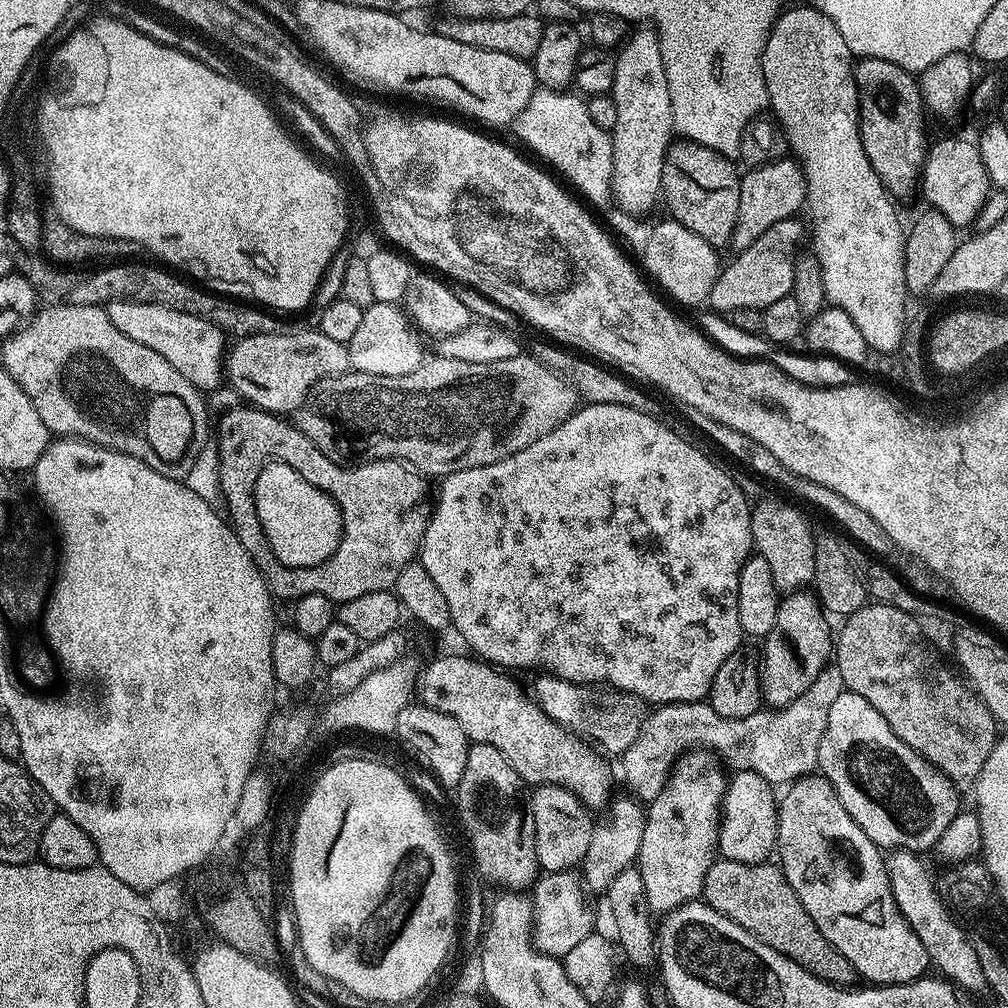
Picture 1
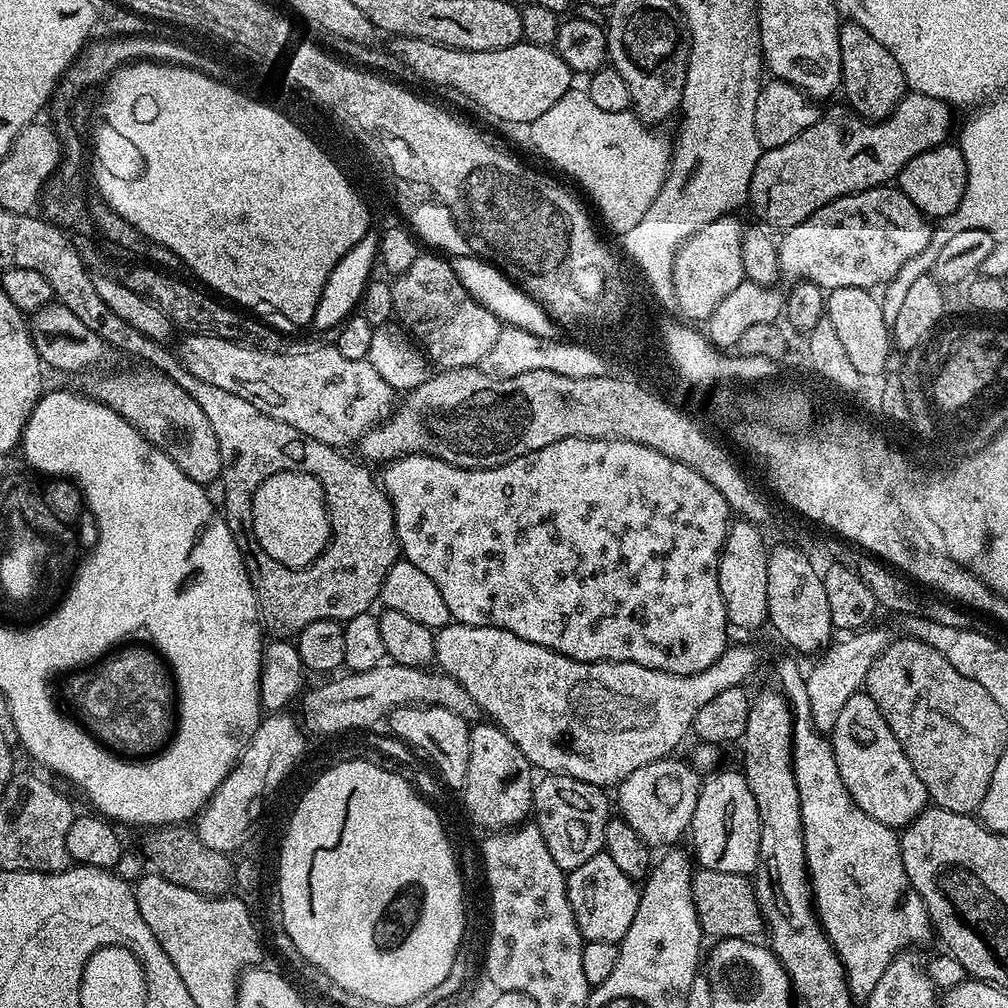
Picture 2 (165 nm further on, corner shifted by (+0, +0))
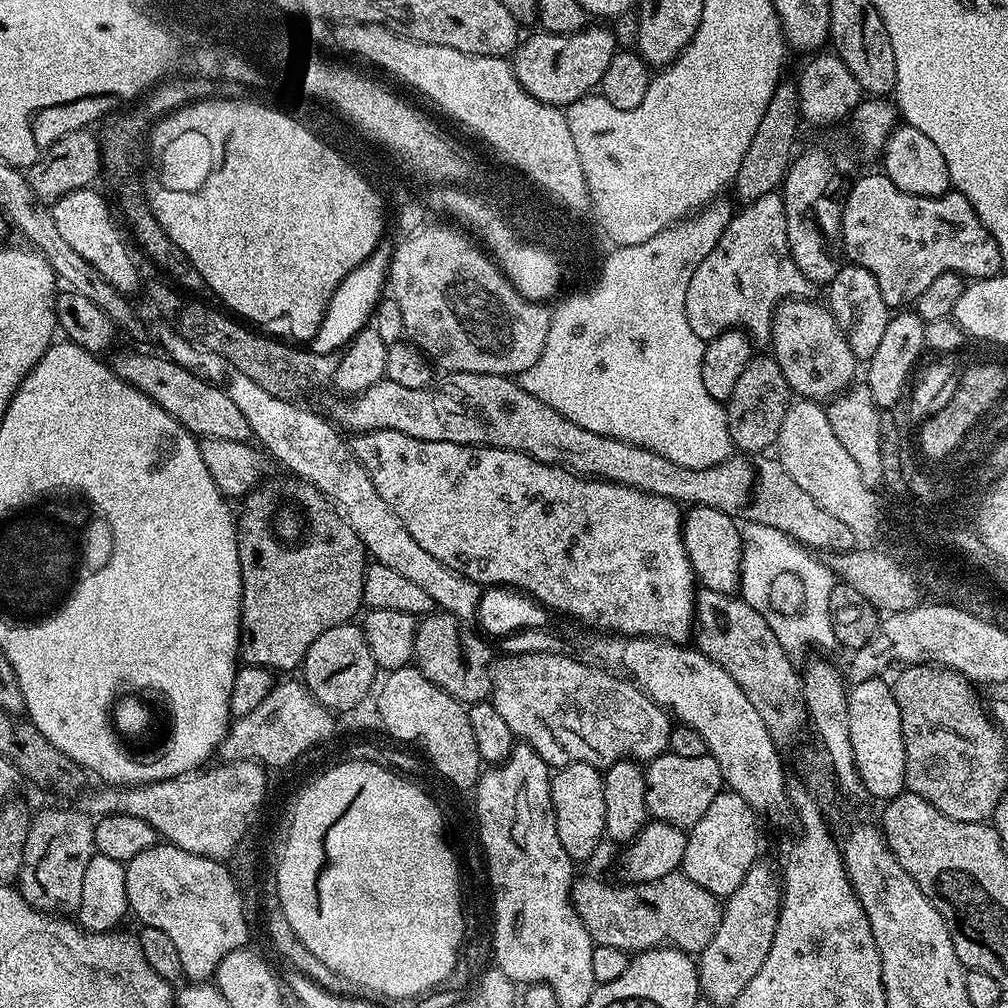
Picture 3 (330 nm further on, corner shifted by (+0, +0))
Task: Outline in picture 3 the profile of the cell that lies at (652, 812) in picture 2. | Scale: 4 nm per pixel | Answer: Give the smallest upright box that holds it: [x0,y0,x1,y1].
[644,751,724,826]

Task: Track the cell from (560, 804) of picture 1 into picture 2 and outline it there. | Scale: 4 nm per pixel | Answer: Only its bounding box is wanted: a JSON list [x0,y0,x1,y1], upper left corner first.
[531,774,610,874]

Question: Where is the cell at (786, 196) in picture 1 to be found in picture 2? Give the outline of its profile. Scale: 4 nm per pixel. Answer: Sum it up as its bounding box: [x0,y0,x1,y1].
[748,91,953,230]

